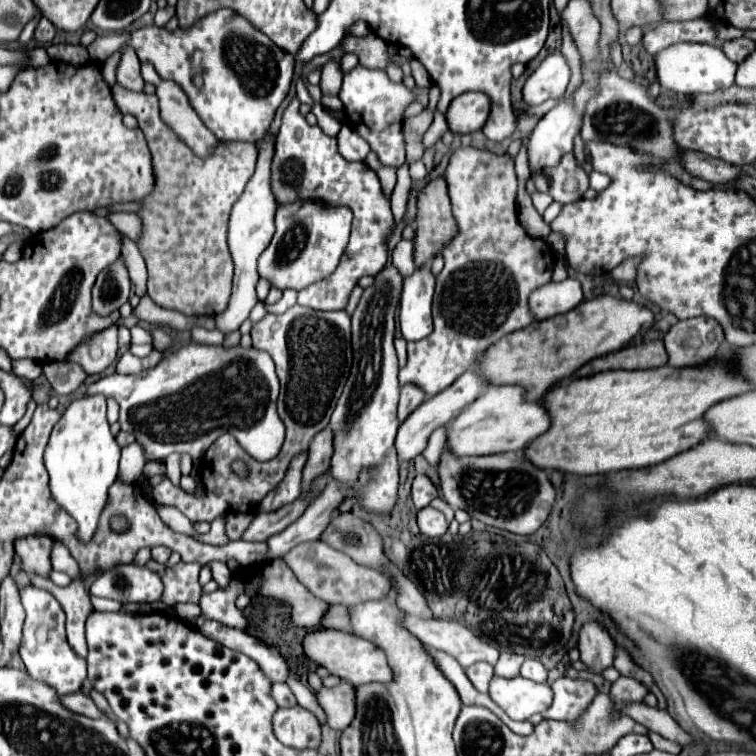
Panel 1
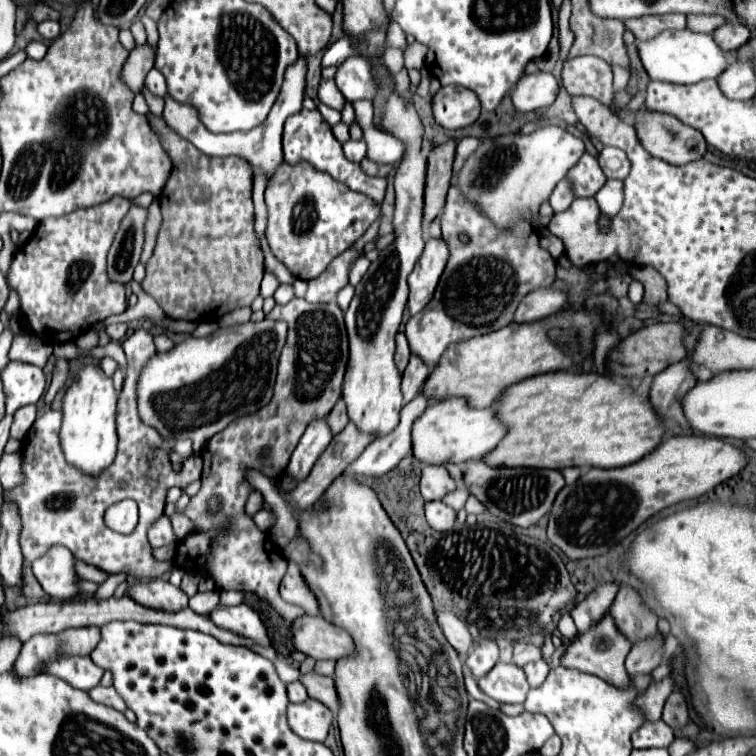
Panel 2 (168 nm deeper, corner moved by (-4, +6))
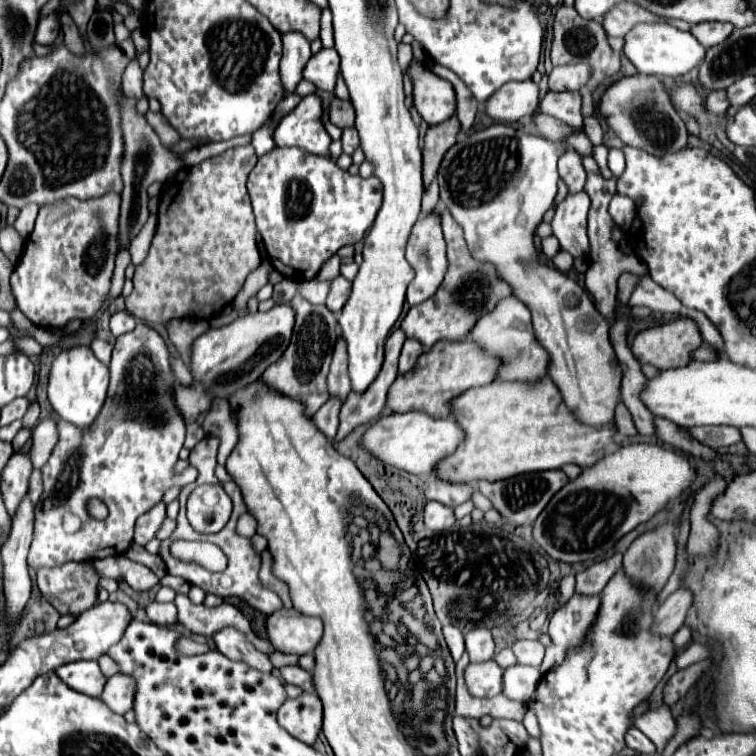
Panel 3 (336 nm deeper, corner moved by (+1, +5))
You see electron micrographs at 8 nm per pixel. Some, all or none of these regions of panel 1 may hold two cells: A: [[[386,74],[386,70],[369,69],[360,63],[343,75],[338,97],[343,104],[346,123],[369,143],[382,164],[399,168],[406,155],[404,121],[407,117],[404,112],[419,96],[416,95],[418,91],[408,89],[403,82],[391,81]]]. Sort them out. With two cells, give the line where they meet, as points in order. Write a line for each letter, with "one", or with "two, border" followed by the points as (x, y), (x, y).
A: one

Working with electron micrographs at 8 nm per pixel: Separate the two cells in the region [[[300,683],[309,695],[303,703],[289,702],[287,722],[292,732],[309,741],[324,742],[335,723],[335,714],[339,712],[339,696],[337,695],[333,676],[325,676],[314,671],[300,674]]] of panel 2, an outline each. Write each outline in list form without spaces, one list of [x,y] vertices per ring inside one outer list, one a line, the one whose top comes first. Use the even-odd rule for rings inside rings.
[[[314,671],[300,674],[300,683],[312,700],[321,701],[334,714],[339,712],[339,696],[337,695],[333,676],[325,676]]]
[[[308,697],[303,703],[289,702],[287,722],[292,732],[302,739],[322,743],[335,723],[335,714],[321,701]]]

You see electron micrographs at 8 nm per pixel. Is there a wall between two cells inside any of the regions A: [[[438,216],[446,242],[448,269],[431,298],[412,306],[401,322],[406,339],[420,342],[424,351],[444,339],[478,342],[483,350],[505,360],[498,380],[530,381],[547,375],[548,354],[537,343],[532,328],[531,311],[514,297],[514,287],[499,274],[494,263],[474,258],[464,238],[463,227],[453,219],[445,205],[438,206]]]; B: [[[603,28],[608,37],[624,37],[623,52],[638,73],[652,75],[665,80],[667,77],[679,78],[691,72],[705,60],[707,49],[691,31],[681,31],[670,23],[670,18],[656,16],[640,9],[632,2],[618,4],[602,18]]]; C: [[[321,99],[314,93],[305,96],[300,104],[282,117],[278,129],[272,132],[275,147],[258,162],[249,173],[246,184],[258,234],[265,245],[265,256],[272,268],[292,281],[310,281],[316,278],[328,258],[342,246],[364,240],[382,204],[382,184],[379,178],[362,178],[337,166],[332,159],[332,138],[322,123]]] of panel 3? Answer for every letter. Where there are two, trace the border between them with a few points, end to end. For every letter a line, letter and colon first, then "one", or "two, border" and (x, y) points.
A: two, border (513, 297), (505, 297), (491, 311), (486, 313), (469, 332), (466, 336), (467, 338)
B: two, border (669, 23), (638, 23), (623, 36)
C: two, border (275, 147), (297, 146), (305, 152), (316, 156), (326, 156), (331, 159)

